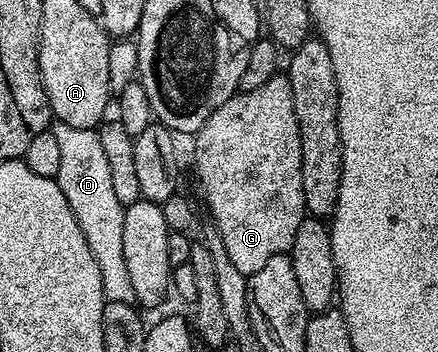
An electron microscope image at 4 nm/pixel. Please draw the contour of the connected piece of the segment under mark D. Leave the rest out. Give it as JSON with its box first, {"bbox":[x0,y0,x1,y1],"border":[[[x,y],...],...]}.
{"bbox":[48,120,134,305],"border":[[[55,120],[48,132],[56,135],[56,143],[60,143],[60,171],[56,180],[60,191],[64,191],[64,199],[68,199],[68,207],[72,207],[72,215],[76,215],[76,223],[80,223],[80,231],[84,231],[84,240],[88,243],[88,251],[92,251],[92,259],[96,259],[96,267],[100,267],[102,296],[106,301],[134,305],[132,279],[128,279],[128,267],[124,264],[124,206],[116,199],[112,170],[108,167],[98,130],[68,127],[68,123]]]}

